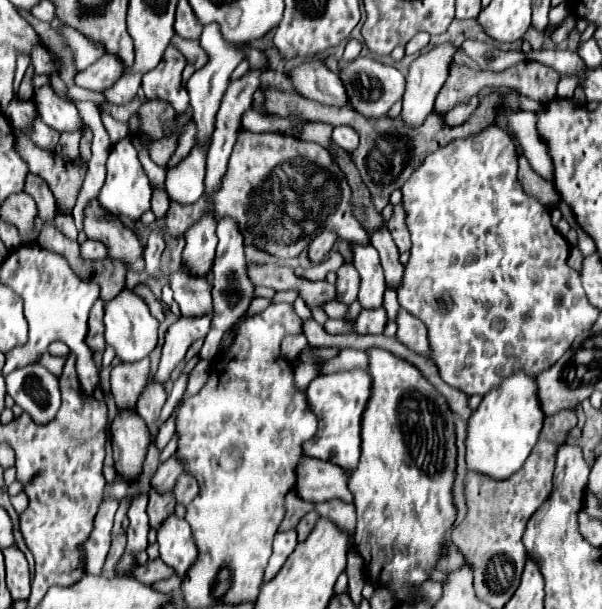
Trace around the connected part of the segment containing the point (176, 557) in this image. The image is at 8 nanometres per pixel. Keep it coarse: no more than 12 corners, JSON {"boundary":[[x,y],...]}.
{"boundary":[[168,517],[158,529],[160,559],[184,579],[198,559],[190,525]]}

